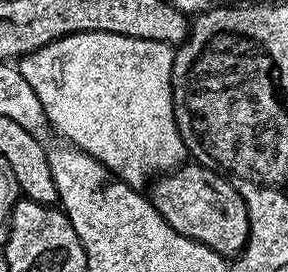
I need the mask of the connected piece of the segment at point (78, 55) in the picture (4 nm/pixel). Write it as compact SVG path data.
M77 33L69 34L63 38L57 38L44 45L42 49L37 49L34 53L29 53L20 58L19 68L23 79L31 83L35 95L39 97L41 109L45 113L46 122L51 126L52 132L58 138L64 139L77 149L81 149L87 155L94 157L99 163L103 163L109 168L110 174L118 181L125 181L134 187L141 187L145 180L164 175L180 166L186 160L185 144L177 130L175 115L173 114L173 88L171 87L171 75L173 74L173 54L174 46L167 43L159 43L151 39L131 38L127 35L117 35L109 33Z

